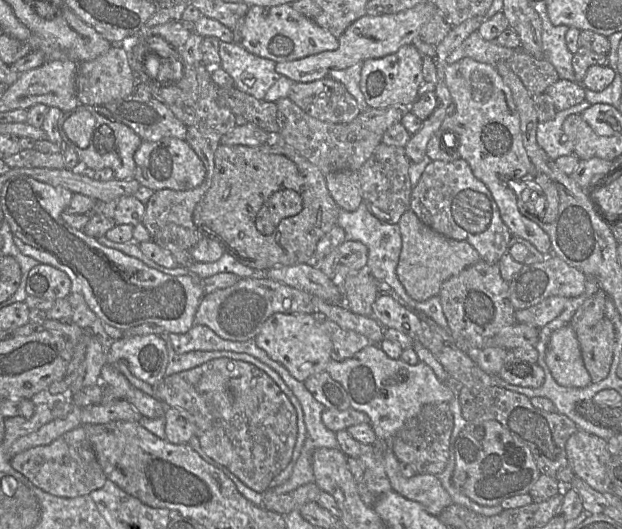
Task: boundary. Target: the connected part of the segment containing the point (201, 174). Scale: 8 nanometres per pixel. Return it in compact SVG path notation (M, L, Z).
M176 137L142 141L133 158L136 165L134 179L154 192L161 189L191 190L198 187L206 176L206 169L195 151L184 139Z

